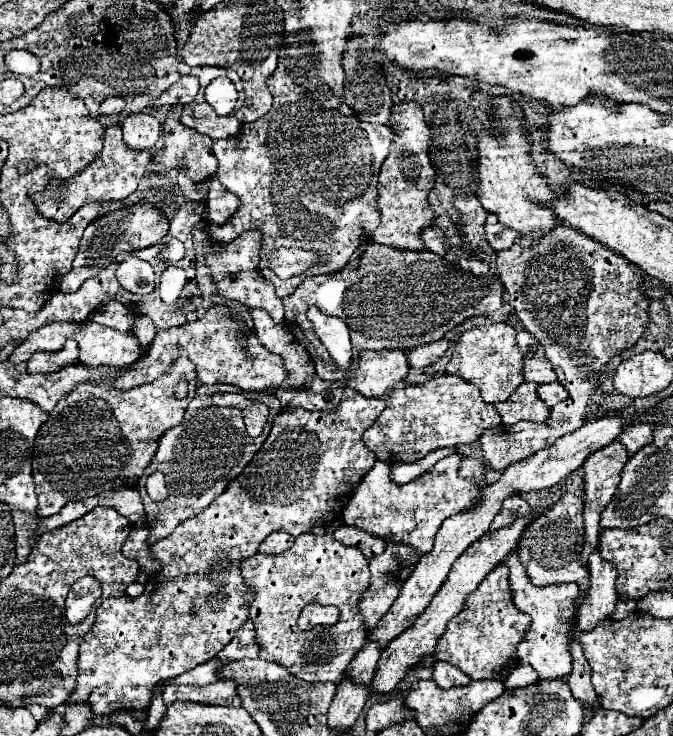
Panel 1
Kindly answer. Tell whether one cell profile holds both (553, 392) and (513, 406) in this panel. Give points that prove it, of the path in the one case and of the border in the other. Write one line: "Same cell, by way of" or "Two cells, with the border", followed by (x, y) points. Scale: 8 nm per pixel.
Two cells, with the border (539, 384), (539, 398), (542, 399), (542, 401), (546, 403), (546, 405), (550, 408)

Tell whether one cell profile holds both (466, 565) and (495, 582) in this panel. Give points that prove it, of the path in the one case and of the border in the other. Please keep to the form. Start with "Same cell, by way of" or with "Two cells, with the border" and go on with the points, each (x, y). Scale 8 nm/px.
Two cells, with the border (451, 620), (457, 617), (459, 612), (462, 612), (464, 603), (470, 596), (470, 593), (474, 593), (478, 585), (502, 563)

